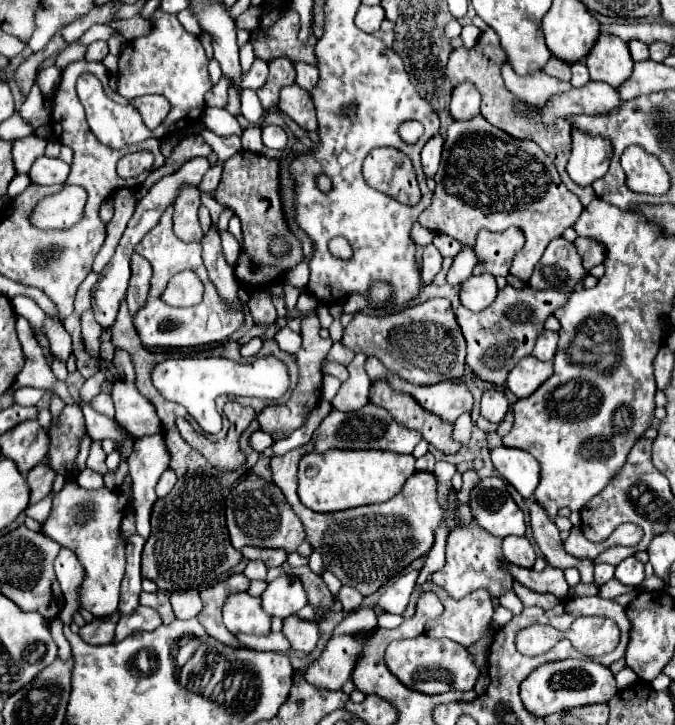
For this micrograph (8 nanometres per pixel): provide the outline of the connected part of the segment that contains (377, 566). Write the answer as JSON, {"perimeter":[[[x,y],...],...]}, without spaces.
{"perimeter":[[[312,440],[300,448],[290,450],[284,456],[272,456],[270,460],[272,480],[276,486],[280,486],[288,504],[302,520],[306,530],[306,540],[312,544],[316,552],[320,552],[326,568],[336,578],[340,578],[342,584],[358,588],[364,596],[376,592],[390,578],[402,574],[402,570],[408,564],[412,564],[416,558],[426,556],[434,546],[438,526],[446,526],[448,530],[452,530],[452,526],[456,526],[456,518],[460,518],[460,522],[468,522],[468,518],[472,518],[470,508],[460,506],[460,502],[456,502],[458,490],[454,488],[448,494],[450,502],[448,510],[442,508],[438,500],[438,478],[430,472],[414,472],[412,478],[404,482],[400,494],[392,496],[388,502],[348,508],[340,512],[326,512],[326,514],[312,512],[298,500],[296,494],[298,462],[308,452],[312,452]]]}

